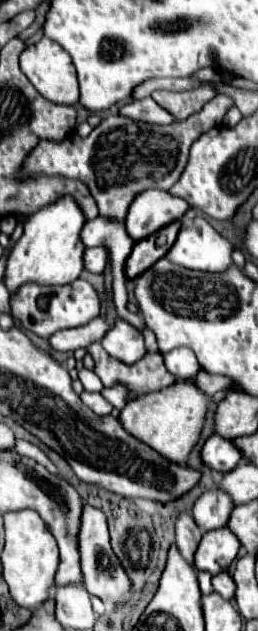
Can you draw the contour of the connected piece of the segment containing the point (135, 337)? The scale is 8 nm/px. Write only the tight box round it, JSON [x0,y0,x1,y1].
[102,319,146,363]

